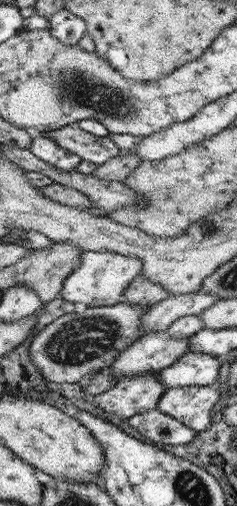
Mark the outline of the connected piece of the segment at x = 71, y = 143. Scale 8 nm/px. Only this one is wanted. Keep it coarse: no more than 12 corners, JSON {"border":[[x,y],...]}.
{"border":[[71,125],[46,132],[64,150],[104,164],[123,152],[110,137]]}

